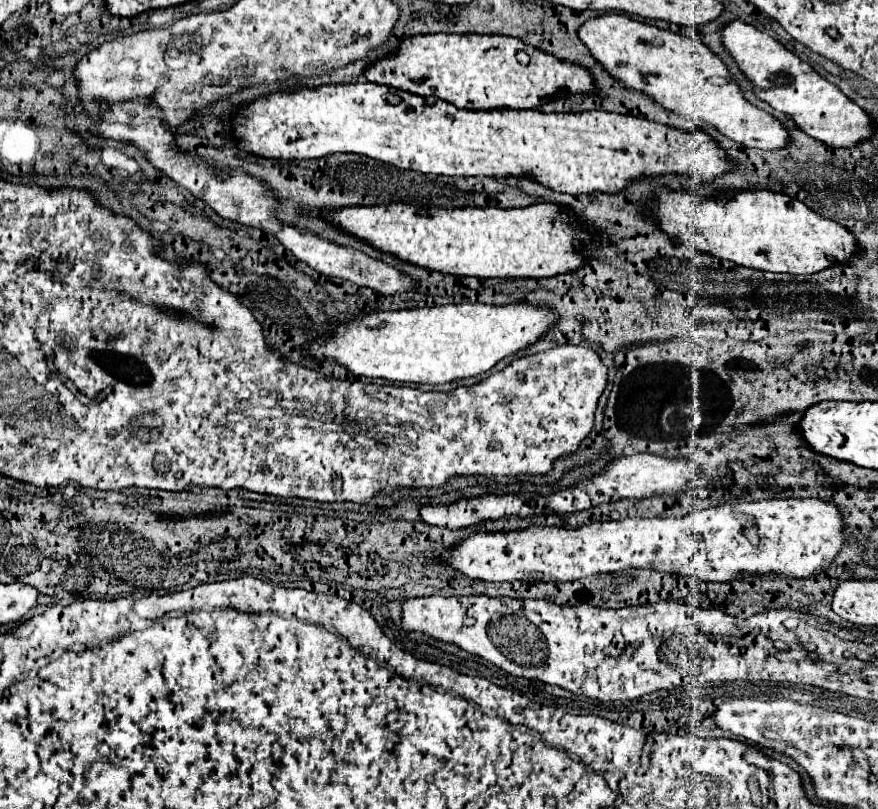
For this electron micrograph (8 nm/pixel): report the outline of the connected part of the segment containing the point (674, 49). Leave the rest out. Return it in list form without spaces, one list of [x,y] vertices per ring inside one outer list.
[[[603,14],[579,28],[579,38],[607,72],[629,88],[643,90],[665,110],[679,112],[685,120],[705,120],[745,148],[783,150],[791,140],[783,122],[749,104],[741,88],[729,78],[729,70],[717,54],[699,38],[675,34],[629,18],[627,14]]]

